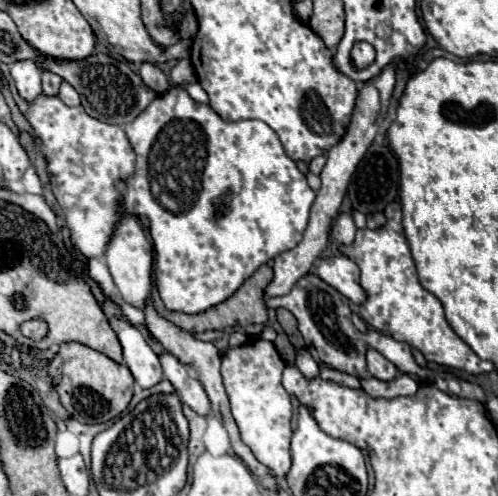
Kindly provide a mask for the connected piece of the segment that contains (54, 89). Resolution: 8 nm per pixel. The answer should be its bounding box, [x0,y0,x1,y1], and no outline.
[43,72,63,96]

